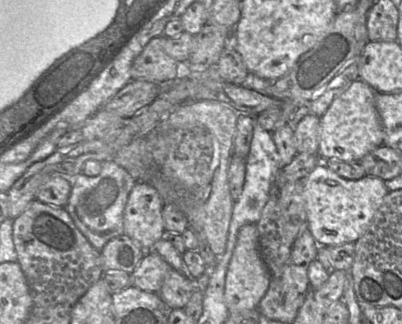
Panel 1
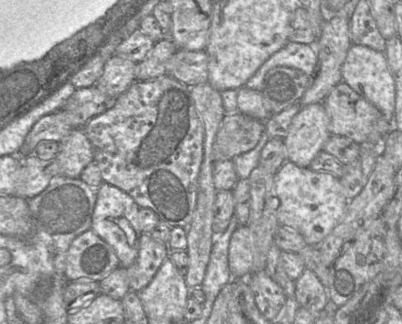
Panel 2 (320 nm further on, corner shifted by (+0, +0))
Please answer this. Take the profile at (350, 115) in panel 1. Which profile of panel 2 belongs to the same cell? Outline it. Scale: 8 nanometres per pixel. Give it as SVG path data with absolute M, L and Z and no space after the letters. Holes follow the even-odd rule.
M319 102L302 106L283 138L288 161L309 167L330 136L329 117L324 104Z

